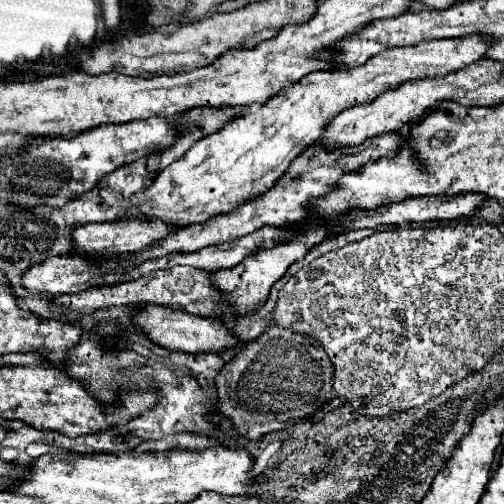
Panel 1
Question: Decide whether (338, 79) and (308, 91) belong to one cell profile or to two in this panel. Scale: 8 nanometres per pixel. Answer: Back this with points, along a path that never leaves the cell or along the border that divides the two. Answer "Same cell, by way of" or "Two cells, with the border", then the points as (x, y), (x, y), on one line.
Same cell, by way of (326, 90)

